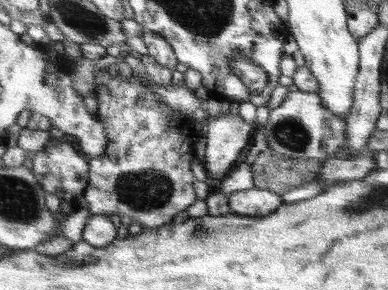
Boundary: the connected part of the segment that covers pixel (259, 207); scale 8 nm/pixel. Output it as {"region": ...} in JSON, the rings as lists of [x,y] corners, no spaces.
{"region":[[[251,188],[228,195],[229,208],[232,213],[244,216],[263,217],[276,210],[283,198],[268,189]]]}

